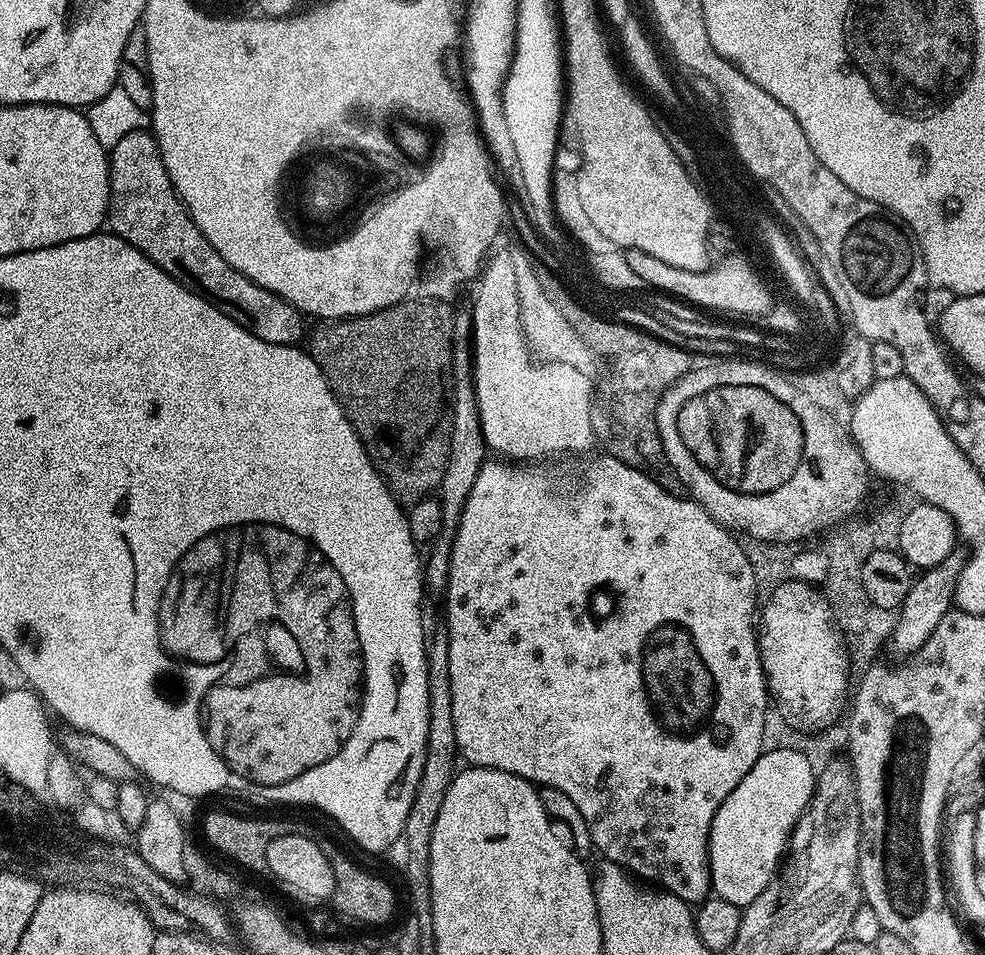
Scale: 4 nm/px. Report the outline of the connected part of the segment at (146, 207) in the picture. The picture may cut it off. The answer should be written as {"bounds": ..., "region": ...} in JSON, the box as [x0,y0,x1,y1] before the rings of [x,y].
{"bounds":[106,130,306,346],"region":[[[141,130],[139,132],[128,132],[118,141],[118,146],[110,150],[108,157],[108,215],[106,224],[115,235],[120,236],[130,246],[134,246],[150,262],[154,262],[166,274],[170,274],[182,286],[189,288],[194,294],[198,294],[201,300],[206,301],[209,306],[216,309],[217,313],[230,318],[233,324],[239,326],[243,331],[254,334],[257,340],[261,340],[265,346],[296,346],[305,339],[306,323],[305,317],[299,308],[286,302],[278,294],[258,286],[250,278],[246,278],[198,230],[198,226],[190,218],[188,209],[185,208],[180,195],[176,193],[176,187],[172,185],[170,174],[162,162],[160,148],[156,144],[156,138],[151,131]]]}

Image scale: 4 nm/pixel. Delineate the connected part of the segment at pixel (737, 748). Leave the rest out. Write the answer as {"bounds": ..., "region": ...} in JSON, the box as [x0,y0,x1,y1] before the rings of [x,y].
{"bounds":[446,454,770,906],"region":[[[613,454],[605,455],[596,456],[593,460],[578,465],[577,468],[556,468],[553,472],[547,472],[546,469],[540,468],[544,466],[525,466],[520,462],[505,462],[500,458],[489,459],[478,470],[478,478],[474,478],[474,486],[470,489],[470,498],[466,498],[466,506],[462,510],[460,521],[456,527],[456,536],[452,540],[450,578],[446,589],[446,597],[448,596],[446,623],[448,625],[448,641],[450,642],[450,691],[454,693],[456,751],[463,759],[464,756],[468,759],[469,765],[502,770],[515,776],[521,776],[523,780],[529,780],[531,784],[562,790],[562,794],[567,794],[574,802],[574,806],[578,806],[582,818],[586,818],[586,826],[590,826],[592,847],[597,853],[601,852],[604,855],[605,861],[619,864],[633,877],[673,892],[675,896],[682,898],[690,906],[696,906],[709,899],[712,892],[712,875],[708,869],[708,835],[710,834],[710,826],[714,822],[714,814],[718,810],[718,806],[722,806],[722,802],[726,802],[730,790],[734,790],[734,786],[738,786],[738,782],[742,782],[744,775],[754,766],[754,762],[760,757],[763,746],[762,722],[768,709],[767,702],[770,699],[770,693],[764,668],[760,664],[758,632],[754,627],[754,621],[758,616],[756,575],[750,566],[741,541],[736,541],[739,539],[729,529],[722,527],[695,500],[684,494],[671,496],[656,481],[659,479],[653,478],[649,473],[639,472],[626,466]]]}

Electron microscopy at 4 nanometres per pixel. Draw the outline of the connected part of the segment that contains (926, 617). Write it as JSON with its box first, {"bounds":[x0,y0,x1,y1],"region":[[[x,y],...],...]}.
{"bounds":[889,546,968,658],"region":[[[957,546],[954,551],[946,556],[932,568],[925,569],[913,581],[909,592],[903,600],[896,614],[896,621],[889,637],[889,647],[900,654],[902,658],[907,658],[920,649],[930,634],[941,622],[945,614],[953,609],[955,603],[957,580],[960,577],[961,570],[967,564],[968,552],[962,546]]]}

